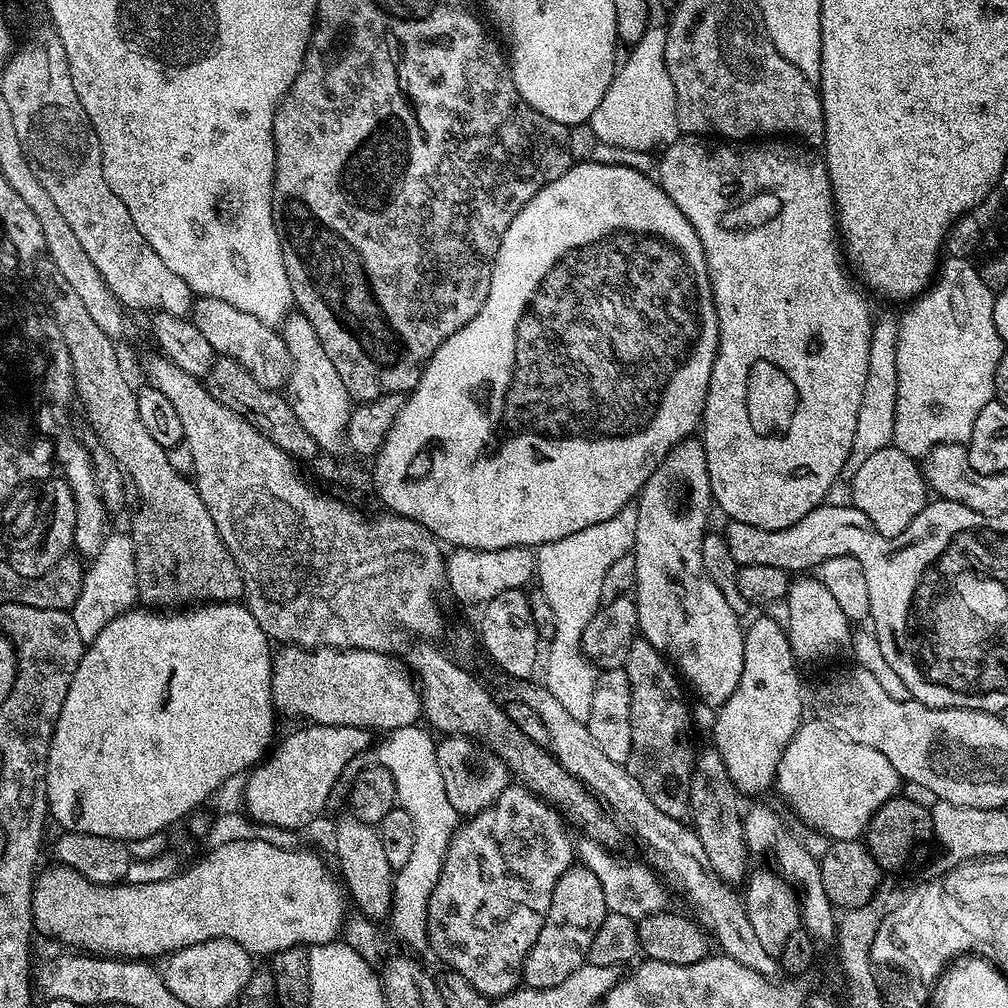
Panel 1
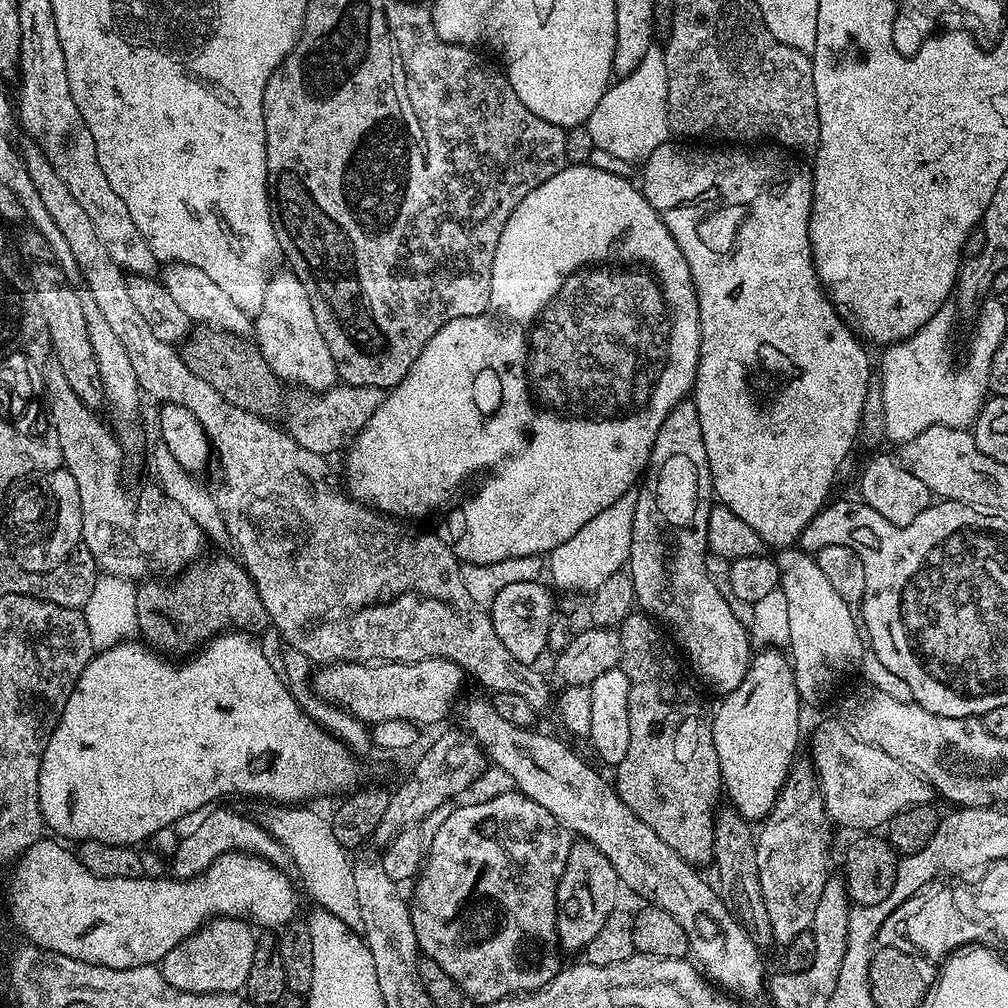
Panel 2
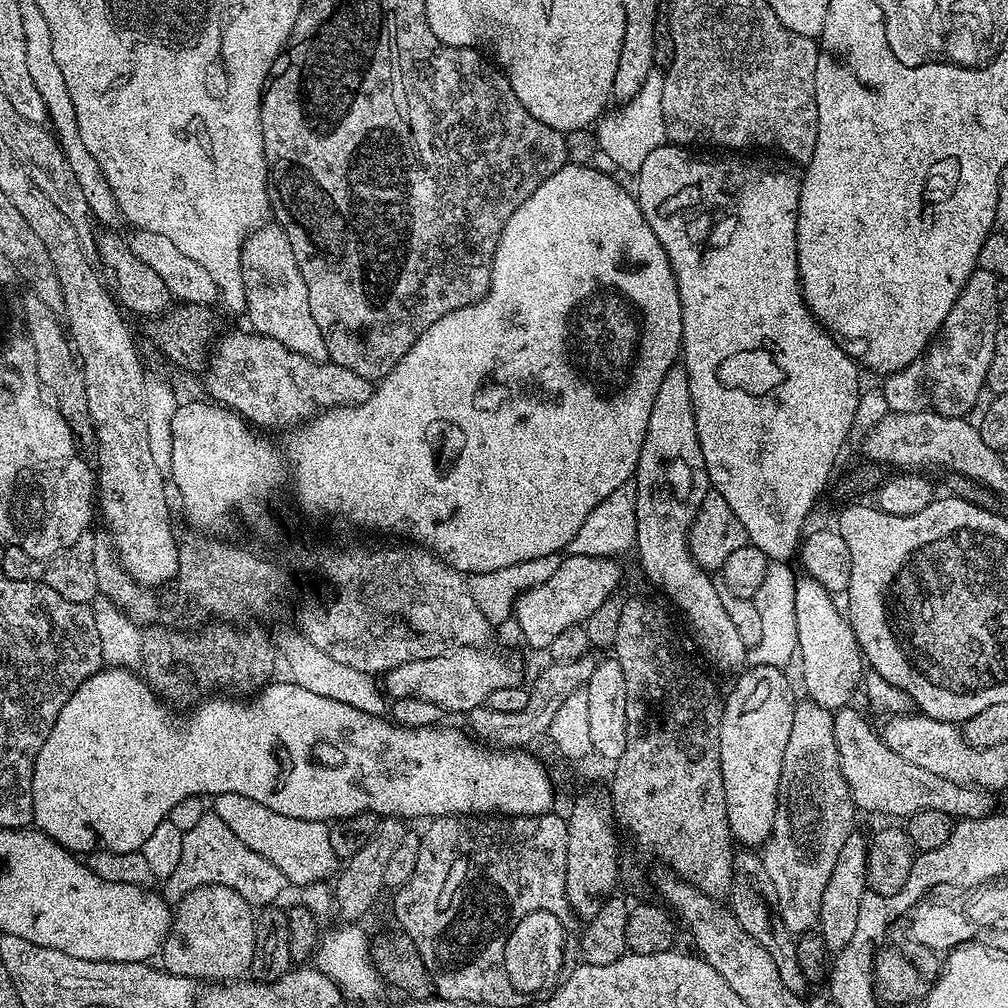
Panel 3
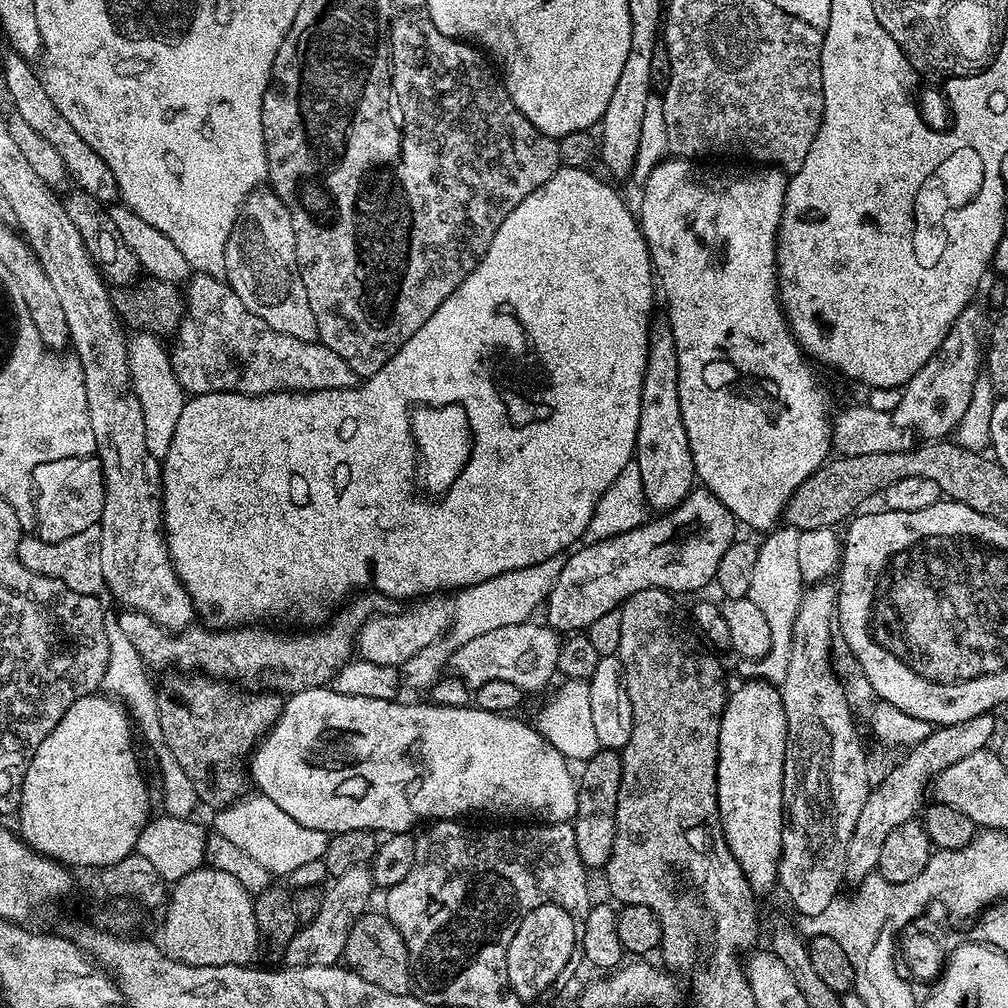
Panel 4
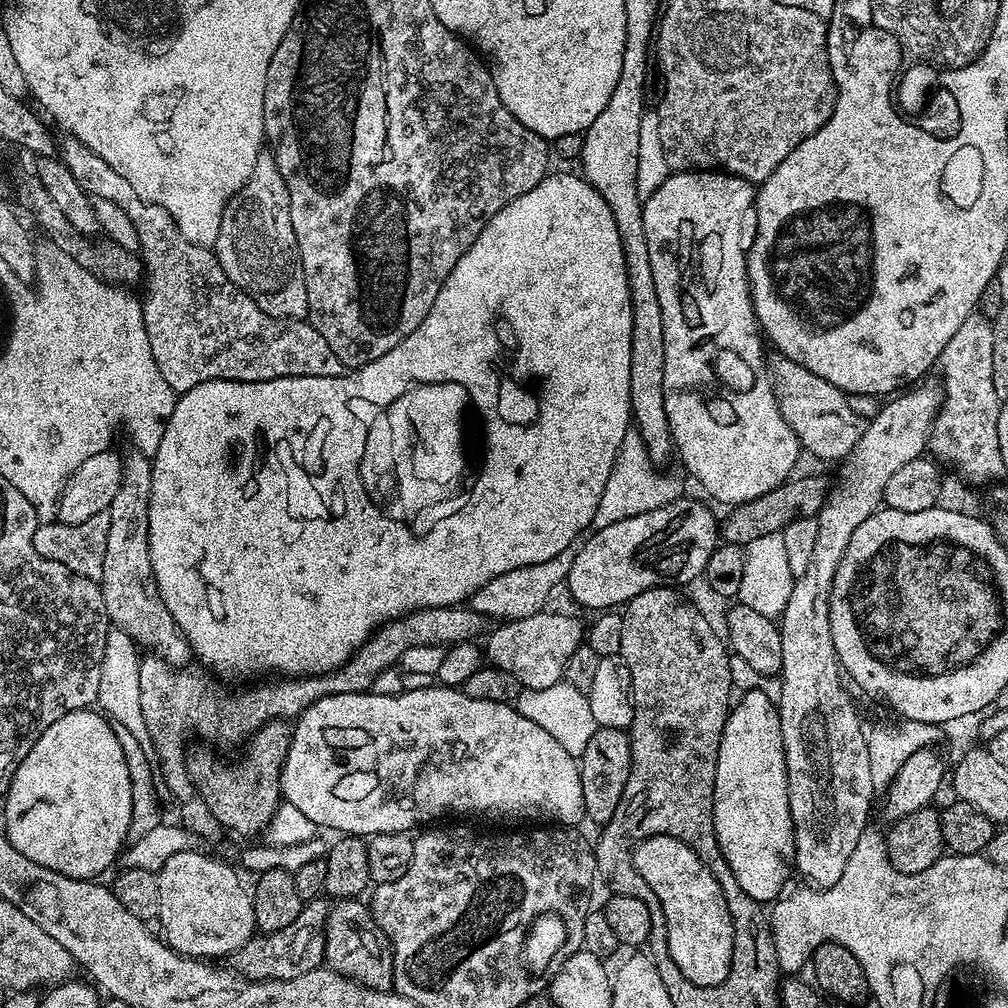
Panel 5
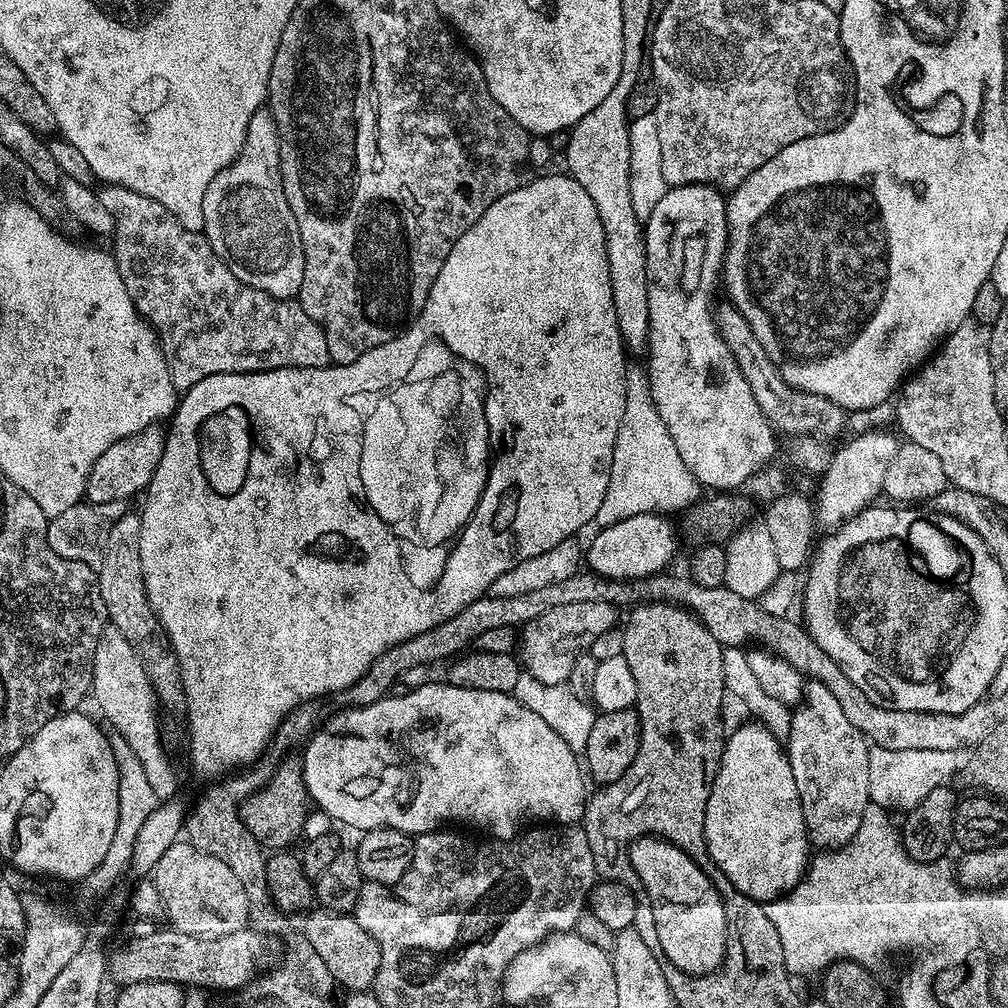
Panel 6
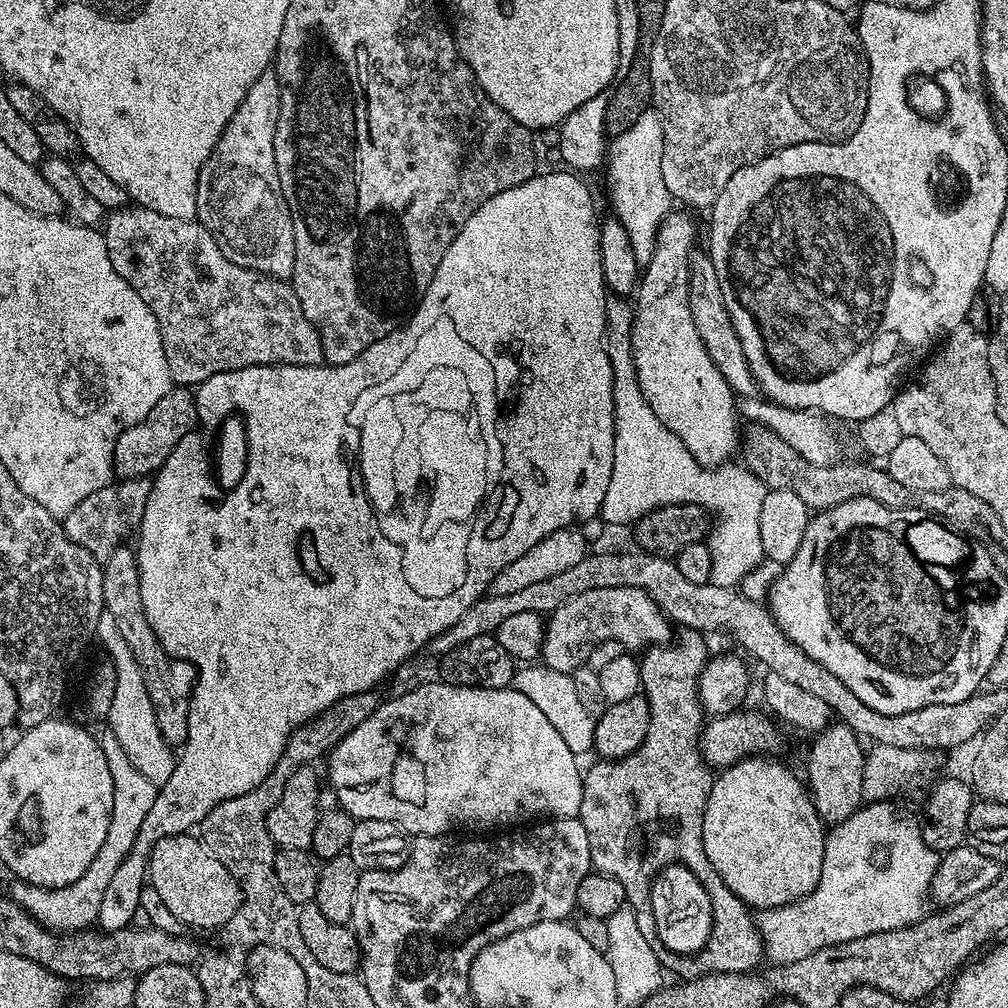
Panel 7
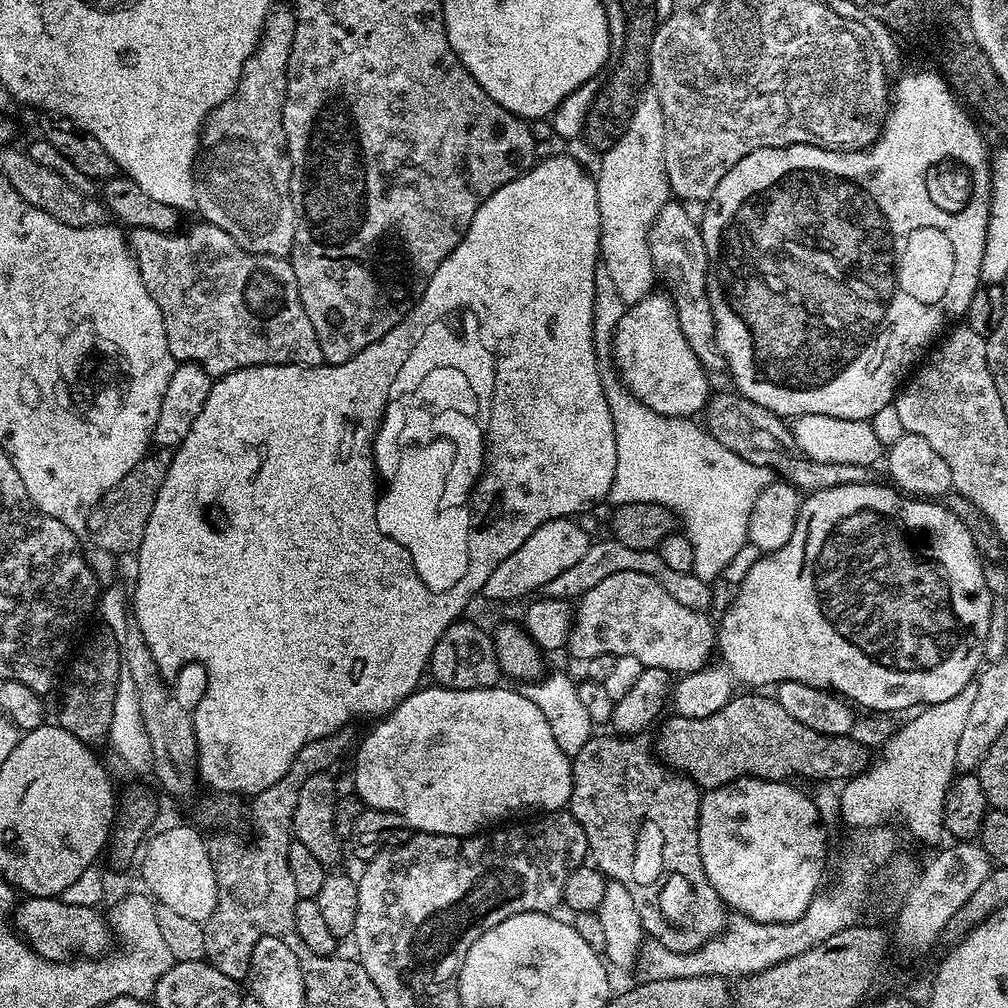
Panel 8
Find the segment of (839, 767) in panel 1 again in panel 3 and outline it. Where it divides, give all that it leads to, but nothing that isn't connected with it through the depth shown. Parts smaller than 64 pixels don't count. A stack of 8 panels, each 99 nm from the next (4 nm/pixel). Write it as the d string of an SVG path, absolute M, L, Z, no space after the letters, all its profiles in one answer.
M847 706L834 712L834 742L840 759L840 769L848 783L852 803L861 813L881 812L884 816L907 818L918 810L942 810L953 818L973 820L993 815L993 793L987 788L959 784L922 770L906 758L898 758L880 738L879 731L868 725L868 720L855 706Z

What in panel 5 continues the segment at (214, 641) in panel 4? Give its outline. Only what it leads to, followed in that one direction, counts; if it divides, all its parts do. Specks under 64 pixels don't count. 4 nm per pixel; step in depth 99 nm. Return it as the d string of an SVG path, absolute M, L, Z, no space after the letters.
M471 606L417 608L410 615L399 616L397 620L390 620L377 628L374 639L357 648L355 654L331 674L272 678L276 680L244 688L233 696L222 685L212 684L213 677L203 667L185 666L174 670L162 658L151 654L141 655L138 666L138 699L142 705L142 718L146 722L146 730L150 730L151 751L158 763L159 779L166 782L169 797L173 801L180 800L179 823L196 838L221 835L222 832L220 823L214 818L214 814L210 814L199 792L191 783L186 782L188 762L184 740L189 736L225 736L228 740L243 741L270 720L295 721L297 716L314 706L314 702L327 696L369 691L378 676L387 668L396 668L402 654L406 654L406 650L414 646L438 648L468 641L476 642L489 628L486 617L475 612Z

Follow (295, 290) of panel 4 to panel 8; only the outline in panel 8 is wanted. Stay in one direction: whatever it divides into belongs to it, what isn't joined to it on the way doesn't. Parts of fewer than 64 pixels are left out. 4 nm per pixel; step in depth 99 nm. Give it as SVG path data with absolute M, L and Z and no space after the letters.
M277 6L266 18L254 54L246 62L238 86L222 106L218 106L204 122L200 134L200 151L196 157L194 179L196 182L195 211L200 211L207 223L218 226L230 238L254 254L287 257L294 242L294 202L290 194L292 167L284 142L282 110L288 81L290 46L294 42L296 14L291 7Z

